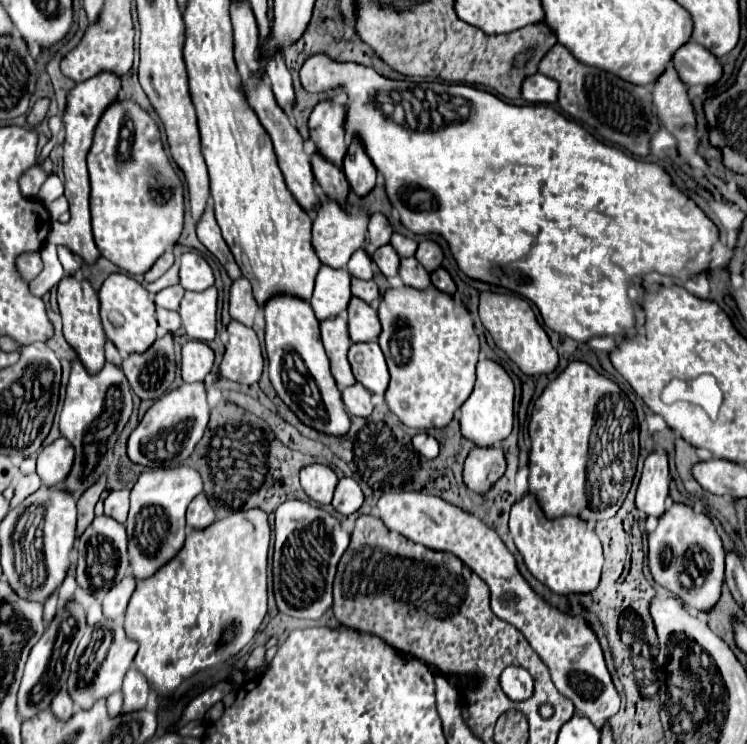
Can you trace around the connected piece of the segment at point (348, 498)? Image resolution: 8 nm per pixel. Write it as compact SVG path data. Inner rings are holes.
M340 479L334 491L334 499L332 499L332 507L342 513L342 515L352 515L362 507L364 495L358 487L358 483L354 479Z

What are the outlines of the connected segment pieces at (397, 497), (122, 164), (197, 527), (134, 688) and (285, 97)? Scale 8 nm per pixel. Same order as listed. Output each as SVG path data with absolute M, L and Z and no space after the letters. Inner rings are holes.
M420 493L384 495L378 501L374 513L384 521L388 529L394 529L406 539L428 549L448 551L464 561L464 565L468 565L490 587L492 613L498 619L514 625L526 637L530 647L546 663L556 689L574 703L580 717L592 719L592 723L602 727L614 713L618 713L620 697L612 685L596 635L580 617L564 615L562 611L546 605L530 589L530 585L518 573L512 553L506 549L494 529L490 529L478 517L448 505L434 495ZM584 651L586 659L578 659L578 655L582 655Z
M114 103L104 111L88 153L92 233L100 255L128 275L144 275L172 247L184 223L184 183L166 157L154 119L136 103Z
M202 493L188 505L188 515L186 515L186 525L192 531L202 531L214 523L214 511Z
M132 667L126 677L124 677L124 685L122 685L122 695L124 695L124 705L122 705L122 715L124 713L134 713L146 707L148 695L150 695L150 687L146 683L146 679Z
M282 55L268 57L266 75L270 79L272 93L274 93L274 99L276 99L278 107L282 111L286 111L288 105L296 105L296 97L294 97L294 89L292 89L292 77L290 77L288 67L284 65Z

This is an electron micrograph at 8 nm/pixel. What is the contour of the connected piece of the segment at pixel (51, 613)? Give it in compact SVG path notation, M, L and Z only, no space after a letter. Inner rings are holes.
M56 592L52 594L49 598L51 599L47 599L44 605L43 621L45 625L50 624L50 622L56 615L56 607L57 607L56 598L58 598L58 593Z

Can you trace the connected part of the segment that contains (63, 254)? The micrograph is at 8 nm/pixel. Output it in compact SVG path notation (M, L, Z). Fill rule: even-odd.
M58 247L58 257L60 257L60 263L62 263L66 275L72 275L72 273L76 273L82 267L82 259L76 257L74 253L70 253L64 247Z

